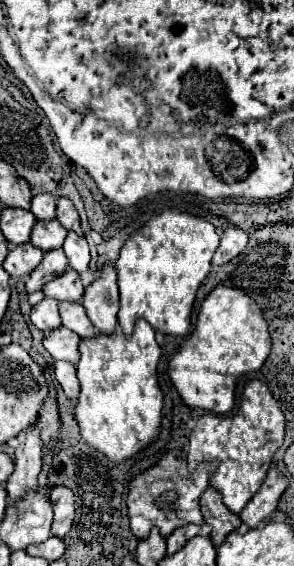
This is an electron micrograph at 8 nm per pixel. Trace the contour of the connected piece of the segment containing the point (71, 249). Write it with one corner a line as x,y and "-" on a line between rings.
70,232
70,236
66,236
62,248
64,248
66,256
68,256
70,268
74,268
80,274
88,270
90,252
88,252
88,242
86,242
84,236
76,236
74,232

